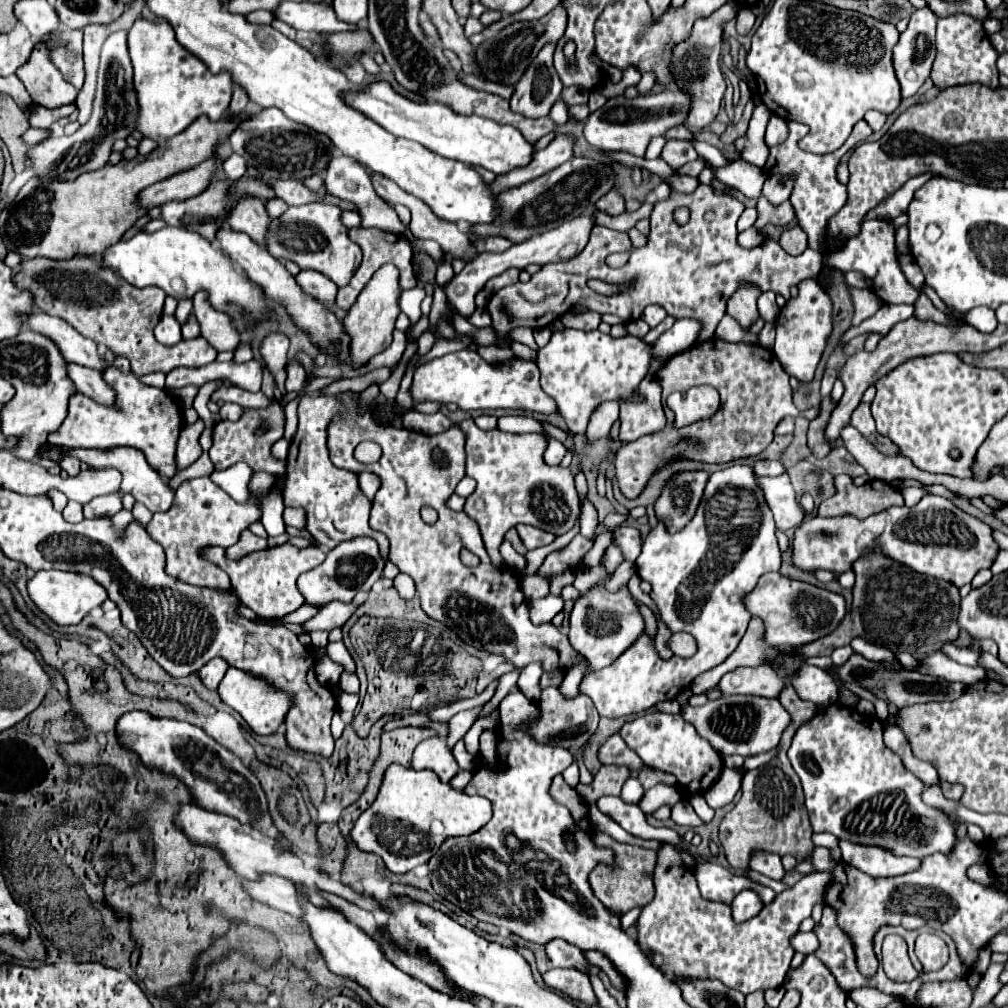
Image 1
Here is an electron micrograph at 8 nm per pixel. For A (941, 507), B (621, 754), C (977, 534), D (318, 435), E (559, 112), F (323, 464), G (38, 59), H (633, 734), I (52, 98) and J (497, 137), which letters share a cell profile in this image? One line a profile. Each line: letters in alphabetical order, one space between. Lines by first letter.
A C
B
D F
E
G I
H
J

